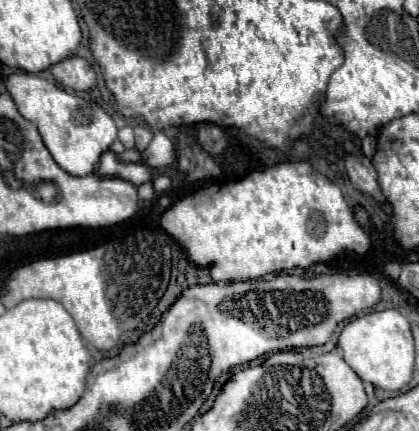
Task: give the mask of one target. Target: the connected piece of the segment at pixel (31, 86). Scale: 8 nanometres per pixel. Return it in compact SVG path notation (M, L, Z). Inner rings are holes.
M23 71L11 73L5 85L19 113L37 127L45 147L63 171L73 177L85 177L95 171L101 155L117 139L117 127L113 119L97 103L87 103L81 97L67 93L57 83Z

